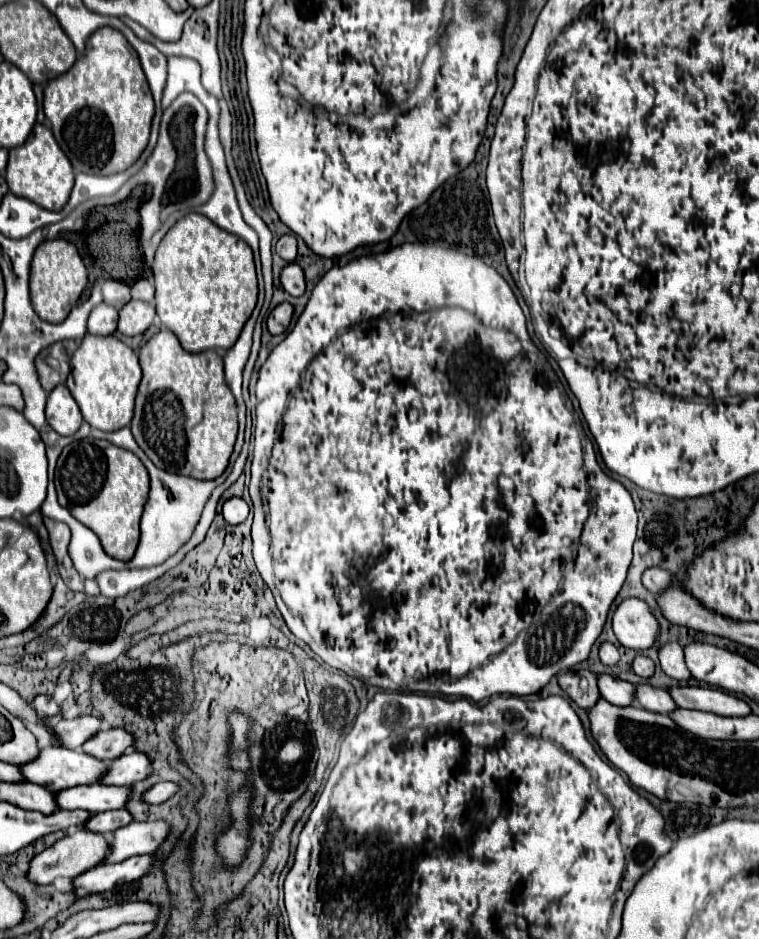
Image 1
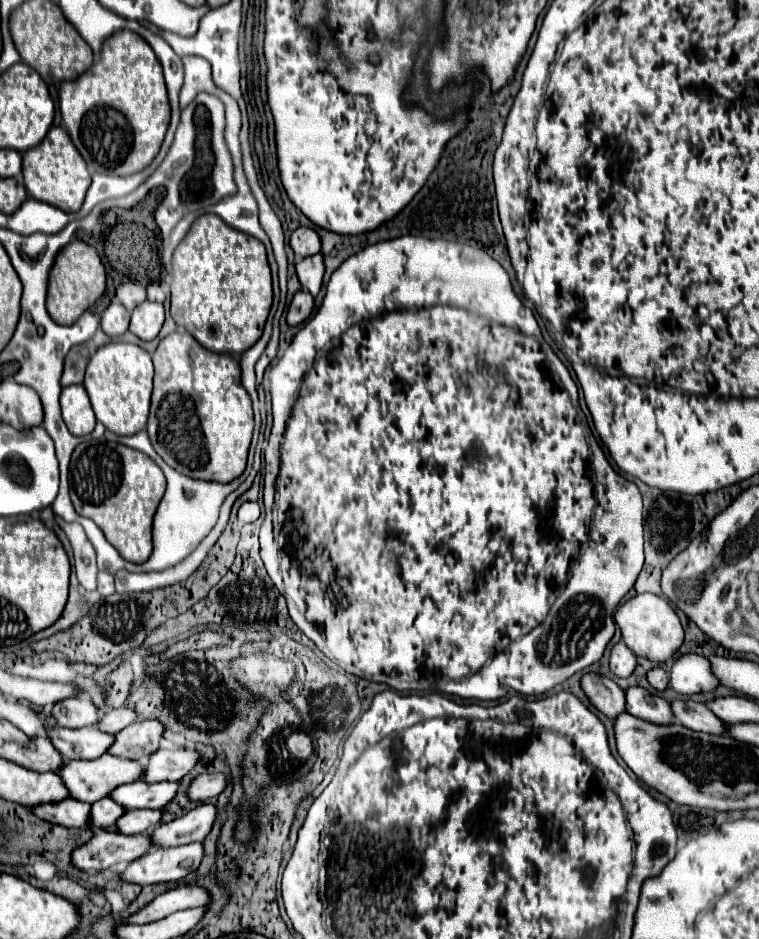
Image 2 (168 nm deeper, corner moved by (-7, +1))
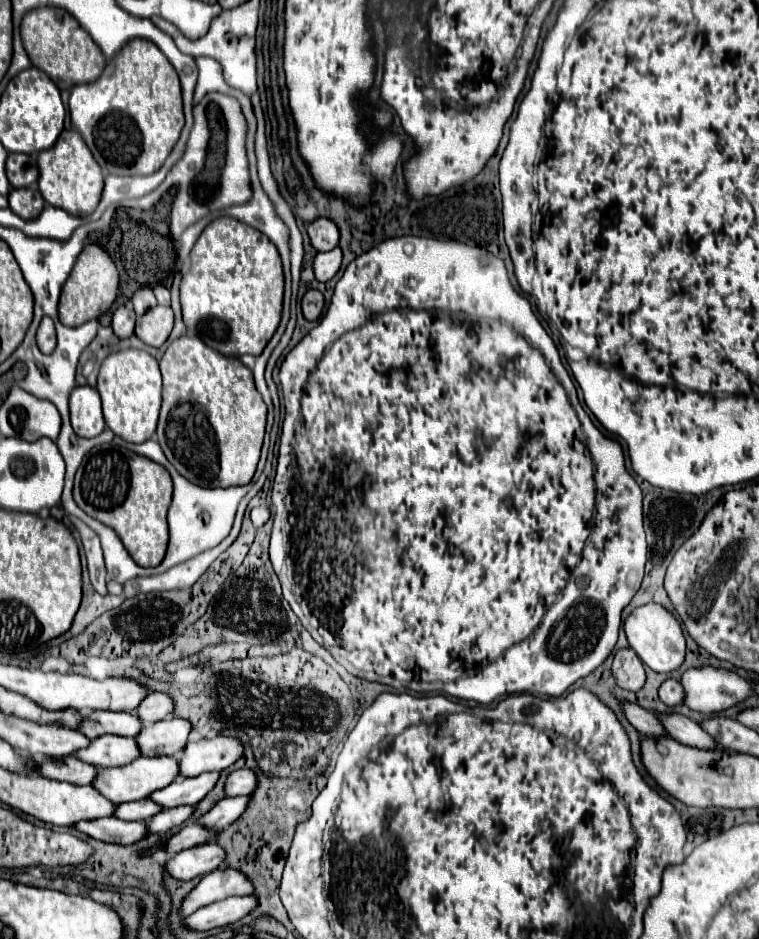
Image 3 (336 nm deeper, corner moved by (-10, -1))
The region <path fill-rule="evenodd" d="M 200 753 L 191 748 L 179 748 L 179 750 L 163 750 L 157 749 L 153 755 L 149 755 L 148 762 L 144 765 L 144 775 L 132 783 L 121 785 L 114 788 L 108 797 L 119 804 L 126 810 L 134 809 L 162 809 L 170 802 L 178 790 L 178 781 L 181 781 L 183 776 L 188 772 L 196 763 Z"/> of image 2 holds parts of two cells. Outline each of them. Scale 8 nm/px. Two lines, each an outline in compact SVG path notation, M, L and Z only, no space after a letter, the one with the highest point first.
M179 748L179 750L157 749L153 755L149 755L148 762L144 765L142 780L150 783L178 782L196 763L200 753L191 748Z
M139 779L114 788L108 797L126 810L162 809L178 790L178 782L150 783Z

